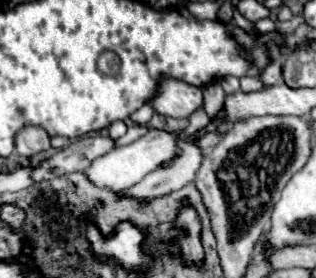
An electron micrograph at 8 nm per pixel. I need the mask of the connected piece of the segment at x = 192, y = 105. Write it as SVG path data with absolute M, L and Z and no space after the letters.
M160 77L152 107L162 117L188 117L196 107L202 105L202 91L194 85L184 85L174 77Z

